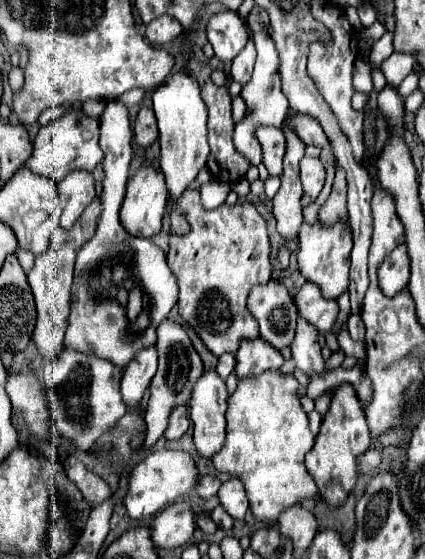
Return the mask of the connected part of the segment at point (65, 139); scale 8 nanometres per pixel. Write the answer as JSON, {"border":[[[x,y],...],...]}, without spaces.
{"border":[[[81,110],[67,112],[55,122],[41,126],[35,138],[35,150],[31,158],[25,162],[31,172],[39,176],[49,176],[53,182],[61,182],[73,170],[93,170],[101,162],[101,148],[99,148],[99,128],[101,118],[91,118]]]}

